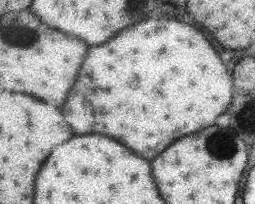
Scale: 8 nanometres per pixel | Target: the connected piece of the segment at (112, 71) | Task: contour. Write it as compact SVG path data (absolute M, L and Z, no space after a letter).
M148 19L126 27L98 47L88 47L76 83L64 101L62 115L76 135L96 131L116 139L142 159L152 159L174 139L212 125L214 119L224 113L230 95L230 73L200 31L174 19Z

